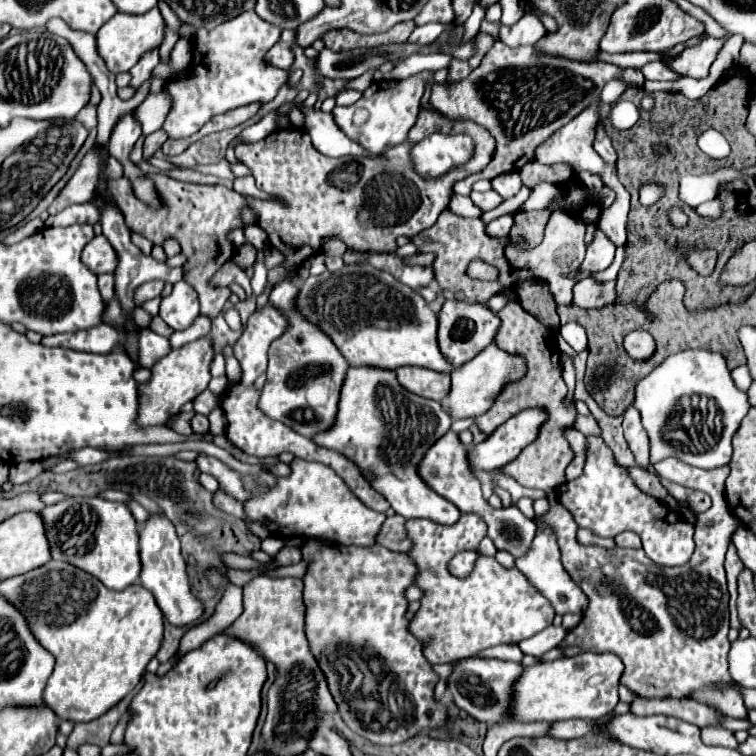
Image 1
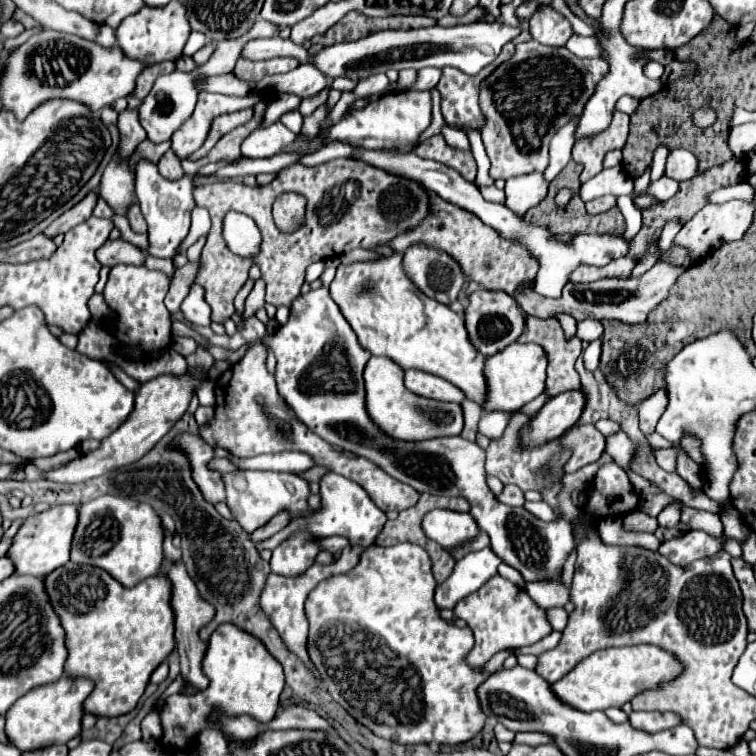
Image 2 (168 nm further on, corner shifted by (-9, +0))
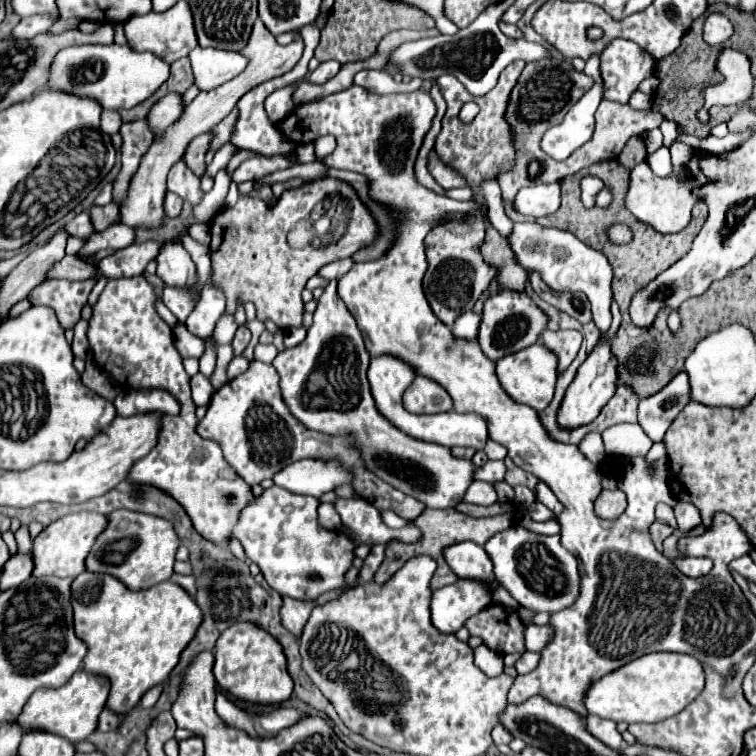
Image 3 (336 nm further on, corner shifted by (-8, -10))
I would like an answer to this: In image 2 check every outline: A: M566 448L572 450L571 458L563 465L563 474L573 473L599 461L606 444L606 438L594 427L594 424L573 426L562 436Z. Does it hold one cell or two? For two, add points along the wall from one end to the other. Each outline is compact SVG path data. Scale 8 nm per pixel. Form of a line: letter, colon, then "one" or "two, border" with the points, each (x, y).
A: one

